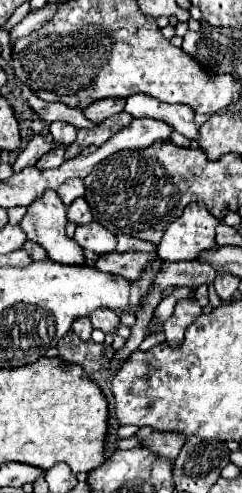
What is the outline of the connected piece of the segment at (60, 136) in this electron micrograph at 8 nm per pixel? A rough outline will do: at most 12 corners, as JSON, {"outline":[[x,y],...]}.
{"outline":[[59,121],[49,125],[53,139],[73,143],[77,129]]}

